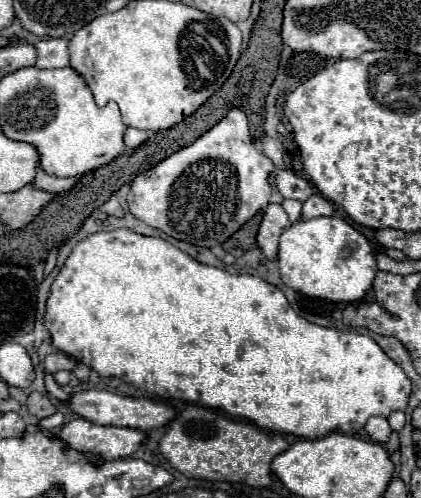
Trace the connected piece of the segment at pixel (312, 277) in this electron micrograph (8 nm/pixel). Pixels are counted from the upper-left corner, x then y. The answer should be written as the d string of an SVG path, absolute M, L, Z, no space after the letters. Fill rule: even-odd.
M319 216L297 220L281 234L279 270L283 282L305 296L331 302L357 302L369 292L377 272L377 262L369 240L349 222L333 216Z

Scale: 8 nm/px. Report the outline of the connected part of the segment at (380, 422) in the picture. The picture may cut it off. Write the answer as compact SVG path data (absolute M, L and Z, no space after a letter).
M373 416L371 420L367 420L367 426L365 426L367 434L379 442L379 444L385 444L389 440L389 434L391 434L391 428L389 428L389 422L381 416Z

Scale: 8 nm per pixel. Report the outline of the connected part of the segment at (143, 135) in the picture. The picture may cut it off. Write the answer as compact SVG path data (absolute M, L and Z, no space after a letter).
M127 128L125 132L125 146L127 148L137 148L139 144L143 144L149 138L149 132L139 130L139 128Z

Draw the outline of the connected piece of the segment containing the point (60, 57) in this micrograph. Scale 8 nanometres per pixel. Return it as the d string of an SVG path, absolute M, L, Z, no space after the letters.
M49 38L35 44L37 62L35 68L65 68L69 66L67 38Z

